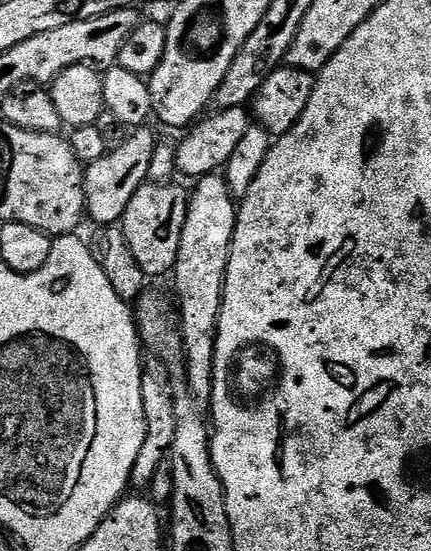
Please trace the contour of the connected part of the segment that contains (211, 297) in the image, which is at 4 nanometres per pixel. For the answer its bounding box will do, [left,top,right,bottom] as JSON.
[172,172,238,402]

